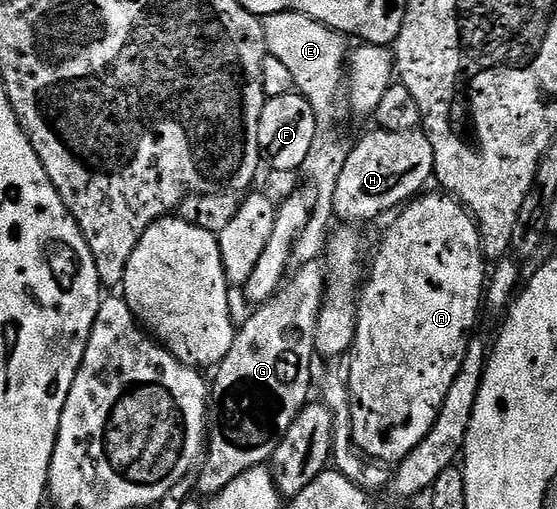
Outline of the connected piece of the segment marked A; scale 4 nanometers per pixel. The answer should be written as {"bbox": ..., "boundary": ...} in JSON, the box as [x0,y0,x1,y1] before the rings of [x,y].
{"bbox":[349,191,489,463],"boundary":[[[446,191],[439,193],[424,192],[416,196],[410,203],[404,204],[398,210],[395,222],[387,229],[387,234],[383,237],[383,242],[379,245],[379,250],[375,253],[375,262],[371,265],[371,274],[366,274],[365,284],[361,289],[361,296],[357,301],[357,312],[355,314],[355,344],[350,350],[349,383],[351,384],[351,426],[355,445],[362,453],[366,453],[368,458],[380,463],[398,463],[404,461],[429,435],[429,431],[437,423],[437,415],[445,403],[445,395],[449,395],[449,387],[453,387],[453,379],[457,379],[457,371],[461,371],[463,361],[467,358],[467,349],[473,344],[471,332],[475,329],[475,324],[479,321],[479,308],[482,310],[485,305],[485,286],[489,280],[489,265],[483,255],[483,244],[479,234],[479,222],[468,213],[467,208],[460,203],[457,198],[452,197]]]}

